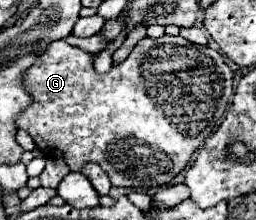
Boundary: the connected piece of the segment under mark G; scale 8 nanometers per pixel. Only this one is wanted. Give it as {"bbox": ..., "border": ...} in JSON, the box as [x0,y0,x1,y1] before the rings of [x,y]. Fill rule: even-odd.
{"bbox":[16,35,234,187],"border":[[[162,35],[160,39],[144,37],[132,49],[126,61],[114,65],[104,75],[92,67],[92,55],[66,43],[64,39],[58,39],[52,41],[42,55],[38,55],[26,73],[28,91],[34,103],[18,115],[16,125],[32,135],[36,147],[46,157],[62,157],[70,171],[82,171],[86,163],[94,161],[100,163],[116,187],[166,185],[190,161],[192,153],[202,145],[202,141],[218,129],[234,95],[232,79],[234,73],[218,51],[188,43],[180,35]],[[186,99],[190,99],[190,107],[180,107],[180,103]]]}

